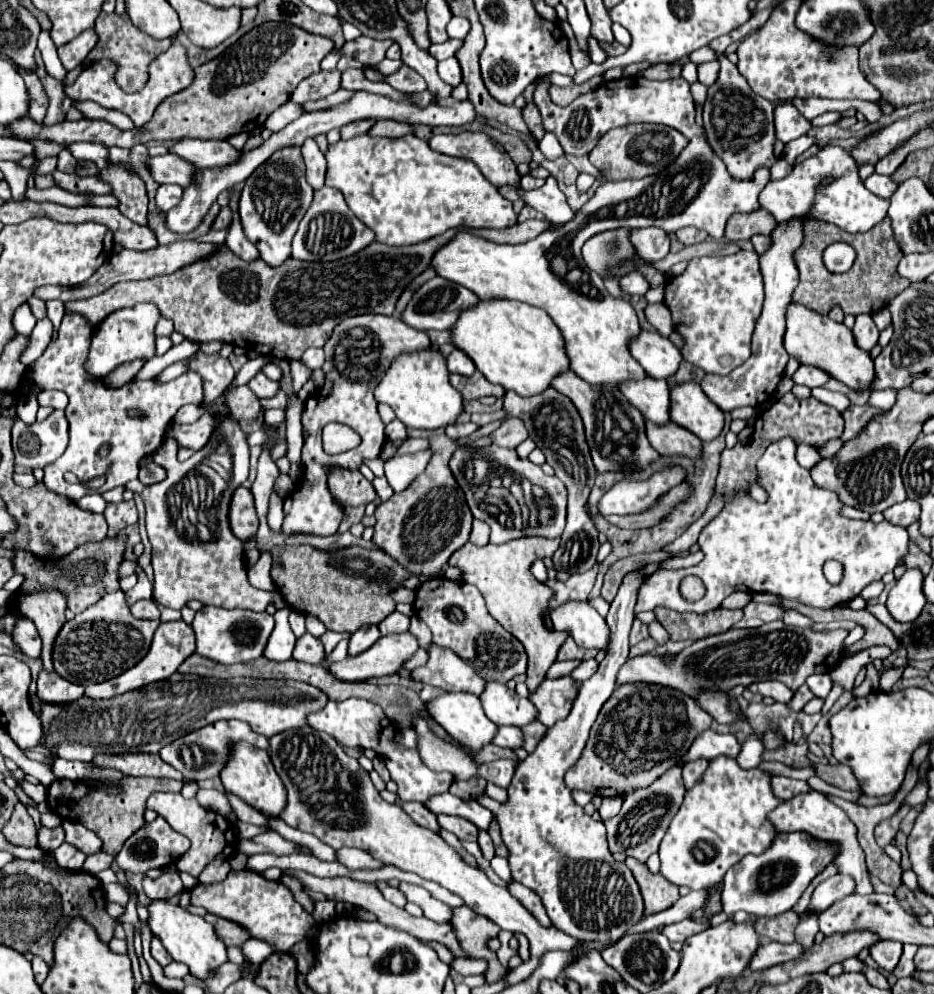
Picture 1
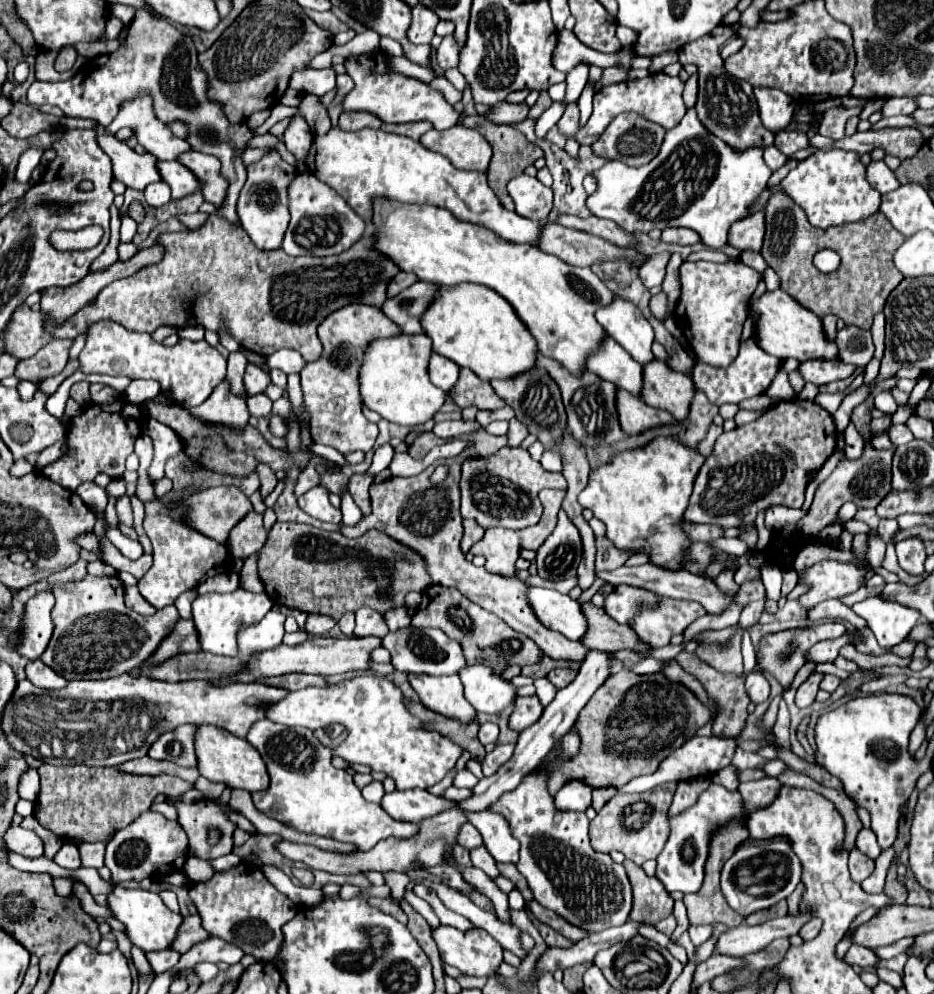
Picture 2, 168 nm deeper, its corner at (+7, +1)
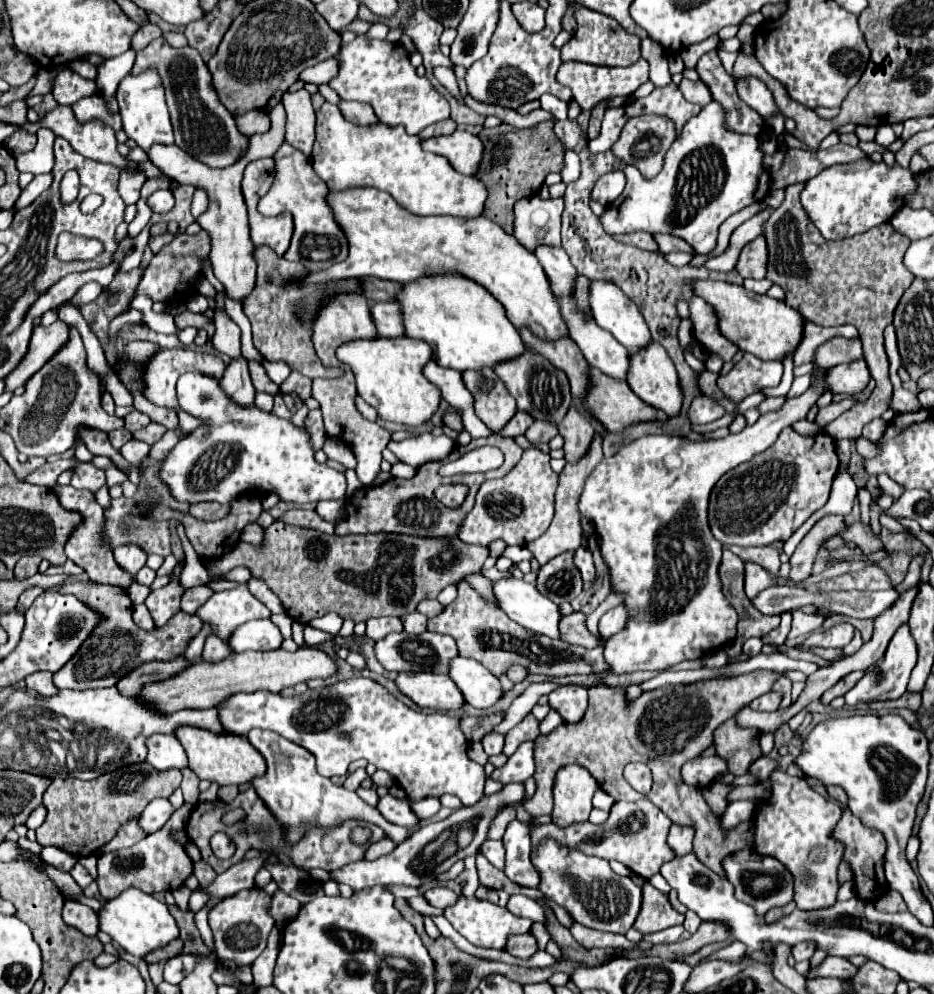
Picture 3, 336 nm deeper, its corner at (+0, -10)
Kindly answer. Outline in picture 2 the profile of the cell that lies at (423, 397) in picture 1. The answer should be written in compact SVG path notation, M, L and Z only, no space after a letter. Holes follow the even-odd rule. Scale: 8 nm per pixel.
M421 333L421 335L395 335L395 337L387 337L387 339L379 337L379 339L371 341L365 347L363 363L359 367L359 389L361 389L363 403L371 411L377 411L383 419L397 423L397 425L415 427L415 425L421 425L421 423L433 419L433 415L445 403L445 393L439 387L435 387L431 383L431 379L427 377L429 357L431 357L431 339L425 333Z

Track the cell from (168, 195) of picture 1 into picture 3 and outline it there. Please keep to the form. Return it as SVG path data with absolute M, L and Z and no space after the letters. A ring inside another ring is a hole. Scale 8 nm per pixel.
M156 190L150 198L148 198L148 206L152 208L152 212L158 214L166 214L174 208L174 196L170 190Z

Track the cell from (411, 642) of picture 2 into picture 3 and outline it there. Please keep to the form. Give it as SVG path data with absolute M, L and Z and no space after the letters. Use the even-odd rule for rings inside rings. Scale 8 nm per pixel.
M406 632L388 634L386 638L376 642L376 656L386 670L392 672L432 672L432 674L448 674L450 660L458 656L458 648L452 636L438 632L424 632L418 636L410 636Z

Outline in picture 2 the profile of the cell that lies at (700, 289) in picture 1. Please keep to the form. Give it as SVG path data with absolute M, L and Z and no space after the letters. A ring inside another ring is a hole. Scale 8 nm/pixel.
M731 259L729 263L723 265L709 263L709 261L685 261L679 271L681 271L681 297L675 307L677 327L687 337L687 343L693 349L697 361L713 367L731 365L731 361L735 361L737 357L741 329L747 319L747 295L753 295L757 283L761 281L761 275L755 269L743 265L741 259Z

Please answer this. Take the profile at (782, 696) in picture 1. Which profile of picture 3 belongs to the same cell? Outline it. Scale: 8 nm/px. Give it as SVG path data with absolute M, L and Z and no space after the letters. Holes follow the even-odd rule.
M766 692L758 698L754 698L748 706L754 710L764 710L764 712L774 712L780 704L780 694L778 692Z

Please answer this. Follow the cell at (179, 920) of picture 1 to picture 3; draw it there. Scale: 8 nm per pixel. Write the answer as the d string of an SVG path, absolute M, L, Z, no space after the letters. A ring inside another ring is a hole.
M128 888L120 896L108 900L98 912L98 918L100 918L100 930L110 934L114 942L118 942L126 952L138 958L144 958L146 954L166 946L168 942L180 936L180 928L172 918L172 914L168 912L168 906L156 900L152 894L146 894L136 888Z

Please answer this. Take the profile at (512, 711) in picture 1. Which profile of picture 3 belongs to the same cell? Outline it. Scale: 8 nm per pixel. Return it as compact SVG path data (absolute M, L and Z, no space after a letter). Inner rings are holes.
M454 658L450 678L460 688L466 702L480 710L492 708L504 696L500 680L472 658Z

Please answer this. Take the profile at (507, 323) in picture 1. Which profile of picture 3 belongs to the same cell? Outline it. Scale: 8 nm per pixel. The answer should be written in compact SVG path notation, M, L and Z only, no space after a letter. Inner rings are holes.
M426 276L404 284L396 302L402 308L406 334L428 342L434 350L434 362L444 368L478 372L524 352L520 334L510 324L502 304L484 286L462 276Z

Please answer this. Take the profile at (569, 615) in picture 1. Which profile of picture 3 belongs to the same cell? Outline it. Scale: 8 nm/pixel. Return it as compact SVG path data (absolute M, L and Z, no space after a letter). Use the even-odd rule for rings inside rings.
M498 580L494 582L494 596L500 602L500 608L520 626L560 640L560 606L554 604L548 596L542 596L536 586L526 584L524 580Z

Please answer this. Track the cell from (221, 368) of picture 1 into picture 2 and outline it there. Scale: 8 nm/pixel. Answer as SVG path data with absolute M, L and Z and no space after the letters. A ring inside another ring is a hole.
M97 321L89 327L89 337L85 343L85 349L79 355L81 371L83 373L105 373L105 375L117 375L117 377L129 377L129 379L153 379L161 385L161 391L169 391L175 405L191 409L201 405L219 381L225 377L227 359L211 347L207 341L187 341L181 339L173 347L165 347L149 333L135 333L129 329L123 329L119 323L111 321Z

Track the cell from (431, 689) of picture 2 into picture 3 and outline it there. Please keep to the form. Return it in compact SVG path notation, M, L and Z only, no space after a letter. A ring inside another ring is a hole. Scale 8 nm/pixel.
M402 672L396 678L402 694L414 700L420 708L450 712L464 706L464 696L450 676L438 676L428 672Z

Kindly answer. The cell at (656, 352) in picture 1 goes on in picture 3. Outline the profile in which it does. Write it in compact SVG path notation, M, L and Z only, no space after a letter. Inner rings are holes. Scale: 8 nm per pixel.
M604 280L592 282L592 286L590 286L590 306L592 306L592 312L594 312L596 324L600 328L608 330L630 352L640 352L642 348L652 344L650 328L648 328L644 316L638 312L638 306L616 284L604 282Z

